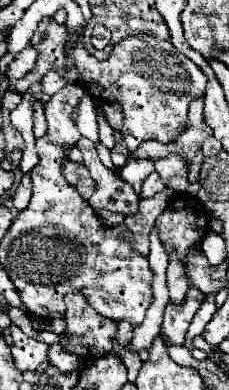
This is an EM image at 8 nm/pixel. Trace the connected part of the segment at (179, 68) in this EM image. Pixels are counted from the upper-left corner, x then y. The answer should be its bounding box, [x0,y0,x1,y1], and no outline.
[31,36,205,152]

